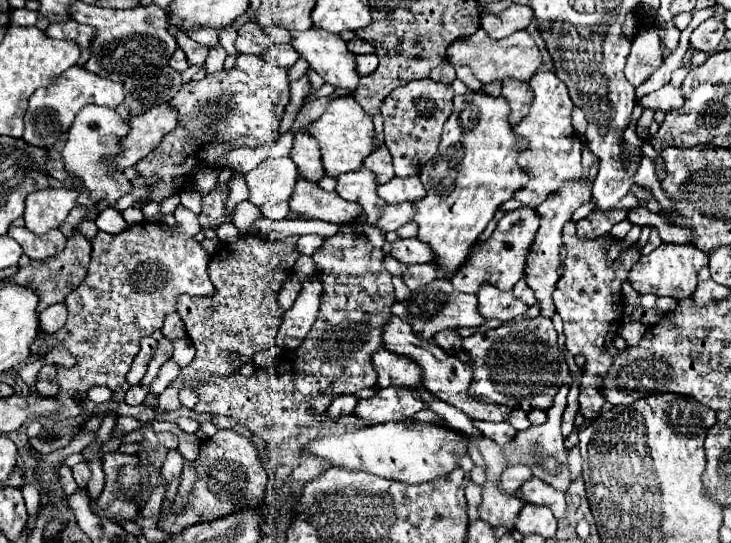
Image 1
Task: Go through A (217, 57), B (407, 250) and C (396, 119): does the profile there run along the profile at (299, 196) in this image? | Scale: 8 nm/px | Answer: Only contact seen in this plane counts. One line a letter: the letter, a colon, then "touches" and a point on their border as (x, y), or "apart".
A: apart
B: apart
C: apart

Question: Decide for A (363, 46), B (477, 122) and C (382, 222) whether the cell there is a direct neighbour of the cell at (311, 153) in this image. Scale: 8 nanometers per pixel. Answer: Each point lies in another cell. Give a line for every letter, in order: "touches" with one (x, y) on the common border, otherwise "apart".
A: apart
B: apart
C: apart

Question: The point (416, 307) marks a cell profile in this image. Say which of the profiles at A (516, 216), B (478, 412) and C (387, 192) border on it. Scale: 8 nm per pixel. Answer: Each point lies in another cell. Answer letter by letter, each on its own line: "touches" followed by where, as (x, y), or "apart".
A: touches (459, 290)
B: touches (411, 328)
C: apart

